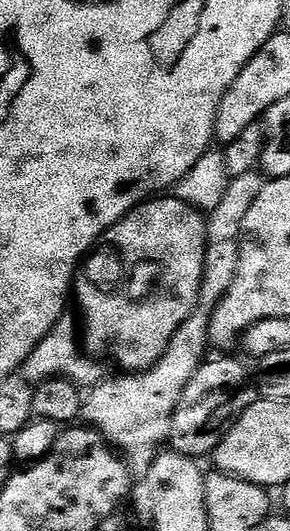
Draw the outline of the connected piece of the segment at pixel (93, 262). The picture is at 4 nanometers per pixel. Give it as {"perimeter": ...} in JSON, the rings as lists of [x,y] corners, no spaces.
{"perimeter":[[[153,197],[135,207],[129,215],[124,216],[123,219],[118,220],[109,231],[103,235],[103,242],[108,242],[108,255],[103,255],[100,249],[93,250],[87,256],[86,267],[88,263],[88,279],[83,277],[77,278],[74,283],[74,299],[80,302],[80,307],[84,310],[84,319],[82,315],[82,339],[88,347],[97,356],[104,355],[109,351],[112,354],[112,359],[117,363],[119,370],[124,373],[139,373],[141,371],[150,371],[158,360],[163,358],[172,338],[178,329],[181,327],[191,315],[198,310],[200,305],[200,290],[202,289],[204,281],[204,262],[206,261],[208,249],[208,220],[196,208],[191,207],[188,203],[183,203],[182,200],[169,197]]]}

